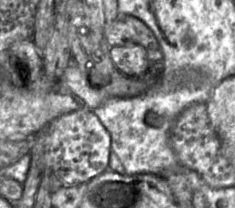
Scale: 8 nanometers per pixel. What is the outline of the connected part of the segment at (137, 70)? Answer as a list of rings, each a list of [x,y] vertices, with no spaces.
[[[140,44],[113,46],[110,55],[115,66],[128,77],[143,77],[150,72],[147,51]]]

